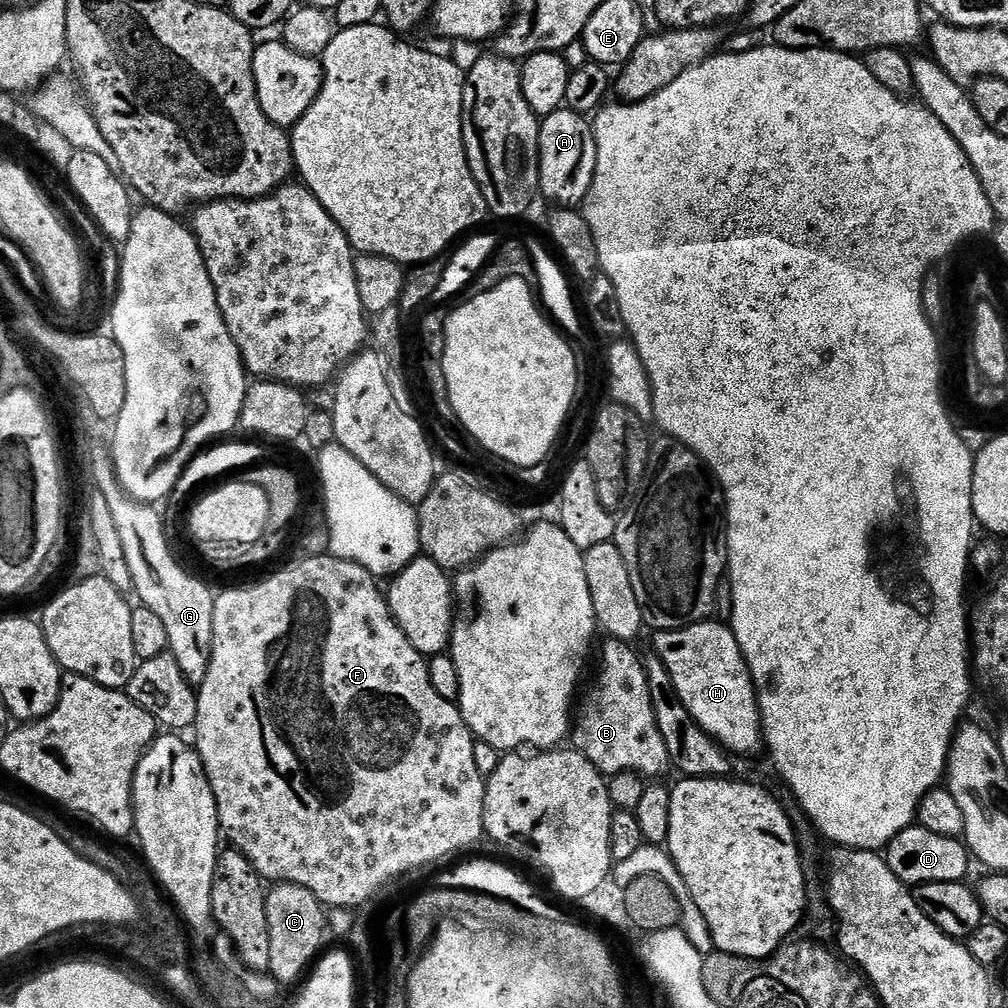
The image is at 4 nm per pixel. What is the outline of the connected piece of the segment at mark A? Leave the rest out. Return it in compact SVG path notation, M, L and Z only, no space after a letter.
M559 108L554 114L543 117L540 122L540 191L541 197L553 200L556 206L580 206L588 196L594 182L596 169L596 133L585 117L570 109Z

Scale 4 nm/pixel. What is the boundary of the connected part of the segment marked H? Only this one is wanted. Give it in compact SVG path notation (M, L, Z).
M712 623L692 624L672 632L657 631L654 652L670 670L674 690L678 690L678 698L690 710L694 722L733 757L752 756L765 747L756 684L731 627L727 623Z

